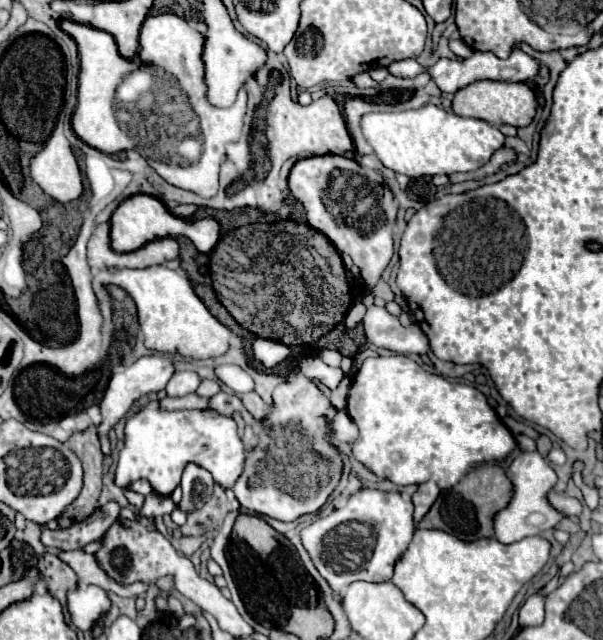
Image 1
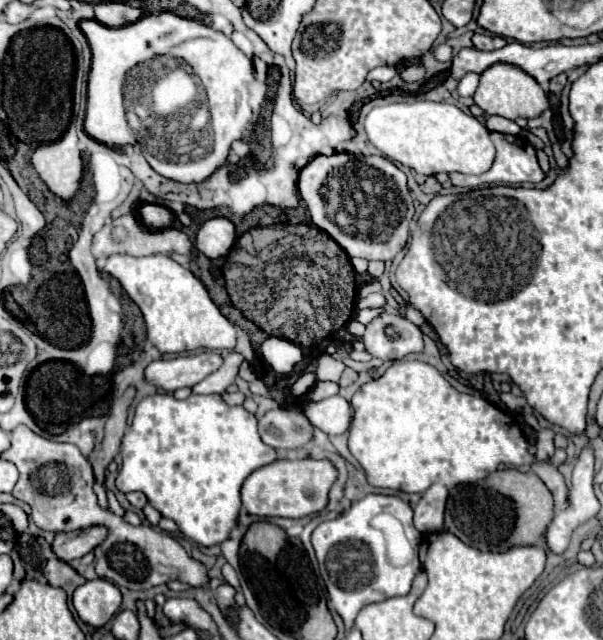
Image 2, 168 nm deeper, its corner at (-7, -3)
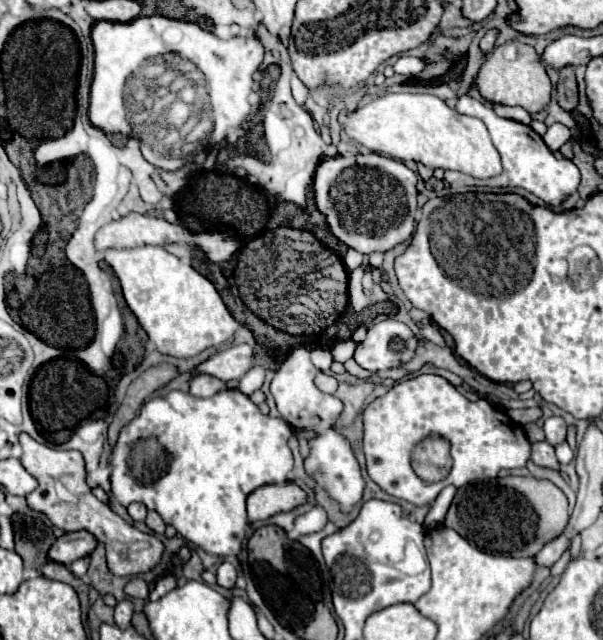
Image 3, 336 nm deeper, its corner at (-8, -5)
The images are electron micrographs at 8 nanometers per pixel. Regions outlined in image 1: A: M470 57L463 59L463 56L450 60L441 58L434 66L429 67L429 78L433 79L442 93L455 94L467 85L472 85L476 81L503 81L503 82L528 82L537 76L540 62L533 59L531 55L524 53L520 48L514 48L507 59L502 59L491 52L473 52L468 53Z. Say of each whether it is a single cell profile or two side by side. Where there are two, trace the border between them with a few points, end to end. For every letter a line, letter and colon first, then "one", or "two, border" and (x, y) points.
A: one

